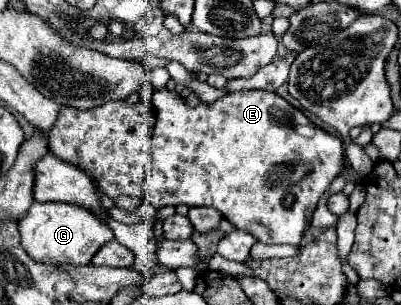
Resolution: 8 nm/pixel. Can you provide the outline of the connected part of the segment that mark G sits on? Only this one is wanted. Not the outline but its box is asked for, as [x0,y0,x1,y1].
[18,202,114,264]

